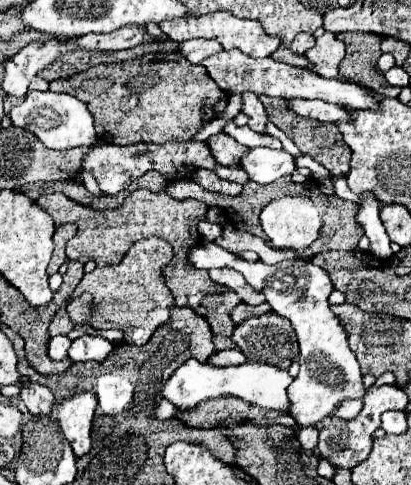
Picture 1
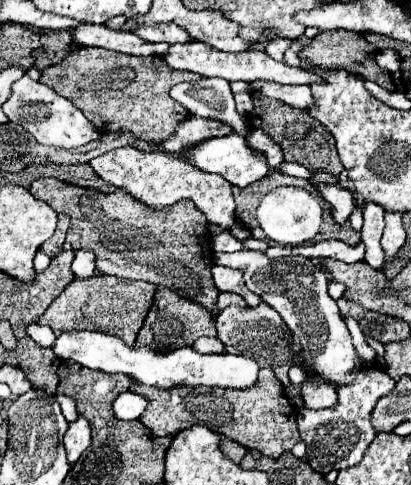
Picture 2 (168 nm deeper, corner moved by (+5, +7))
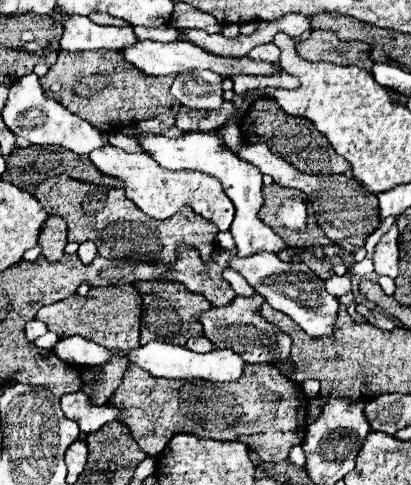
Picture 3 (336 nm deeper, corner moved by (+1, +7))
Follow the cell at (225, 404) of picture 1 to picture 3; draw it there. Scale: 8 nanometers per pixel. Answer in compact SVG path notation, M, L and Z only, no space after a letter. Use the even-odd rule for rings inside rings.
M129 364L119 388L109 398L111 404L119 406L123 414L119 420L129 426L135 442L143 452L149 456L157 456L163 452L165 444L179 432L197 434L201 438L213 438L213 440L239 440L247 444L251 450L255 450L263 462L281 462L289 456L289 450L295 444L303 442L305 436L305 424L307 424L307 396L301 392L301 386L281 374L281 370L273 364L245 364L245 372L239 380L227 382L227 384L215 384L207 380L165 380L155 378L137 368L135 364Z

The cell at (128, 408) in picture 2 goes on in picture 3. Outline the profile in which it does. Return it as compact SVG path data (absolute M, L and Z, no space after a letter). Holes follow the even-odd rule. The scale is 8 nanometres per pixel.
M83 392L65 394L61 398L61 408L63 408L63 414L75 420L79 424L79 430L85 434L91 434L99 430L103 424L117 420L117 416L121 414L121 410L113 408L111 404L103 404L103 406L91 404L91 398L87 398L87 394Z

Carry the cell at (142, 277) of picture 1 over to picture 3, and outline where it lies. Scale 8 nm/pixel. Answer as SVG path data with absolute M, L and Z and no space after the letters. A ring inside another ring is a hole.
M115 284L115 286L97 286L89 294L73 294L61 302L49 304L37 312L37 320L45 322L49 330L57 332L59 338L71 334L81 334L89 340L105 344L113 350L131 350L139 348L139 322L141 322L143 300L133 284Z

